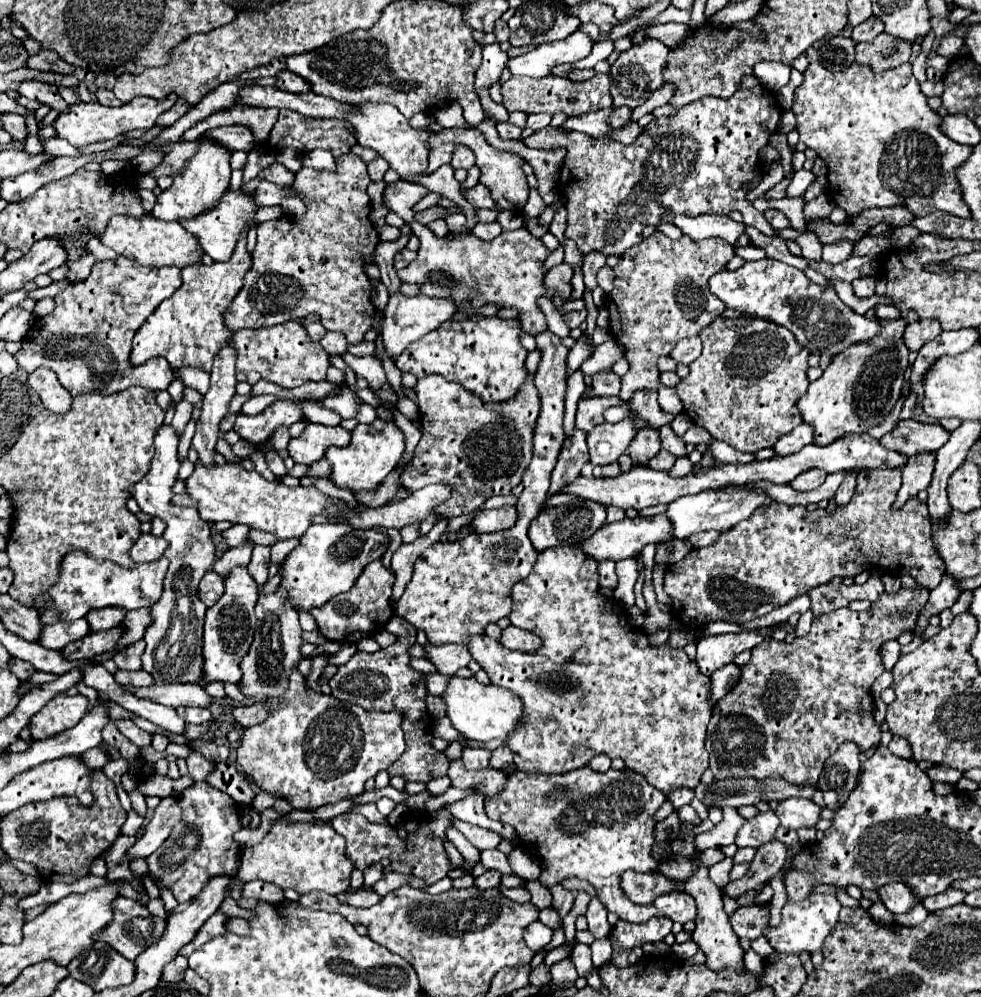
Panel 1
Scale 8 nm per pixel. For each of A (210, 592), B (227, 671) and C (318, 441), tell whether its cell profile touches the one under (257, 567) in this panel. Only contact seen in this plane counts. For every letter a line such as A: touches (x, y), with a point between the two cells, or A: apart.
A: apart
B: touches (252, 577)
C: apart

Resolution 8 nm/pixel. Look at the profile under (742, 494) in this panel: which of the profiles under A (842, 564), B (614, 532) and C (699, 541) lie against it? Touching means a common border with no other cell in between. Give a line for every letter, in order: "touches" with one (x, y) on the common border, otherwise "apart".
A: touches (747, 517)
B: touches (672, 523)
C: touches (703, 531)

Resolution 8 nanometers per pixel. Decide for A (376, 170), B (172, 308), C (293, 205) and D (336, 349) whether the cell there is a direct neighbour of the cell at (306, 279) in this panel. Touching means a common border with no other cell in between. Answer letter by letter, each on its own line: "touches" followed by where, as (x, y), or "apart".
A: touches (368, 173)
B: touches (236, 295)
C: touches (299, 215)
D: touches (340, 333)

